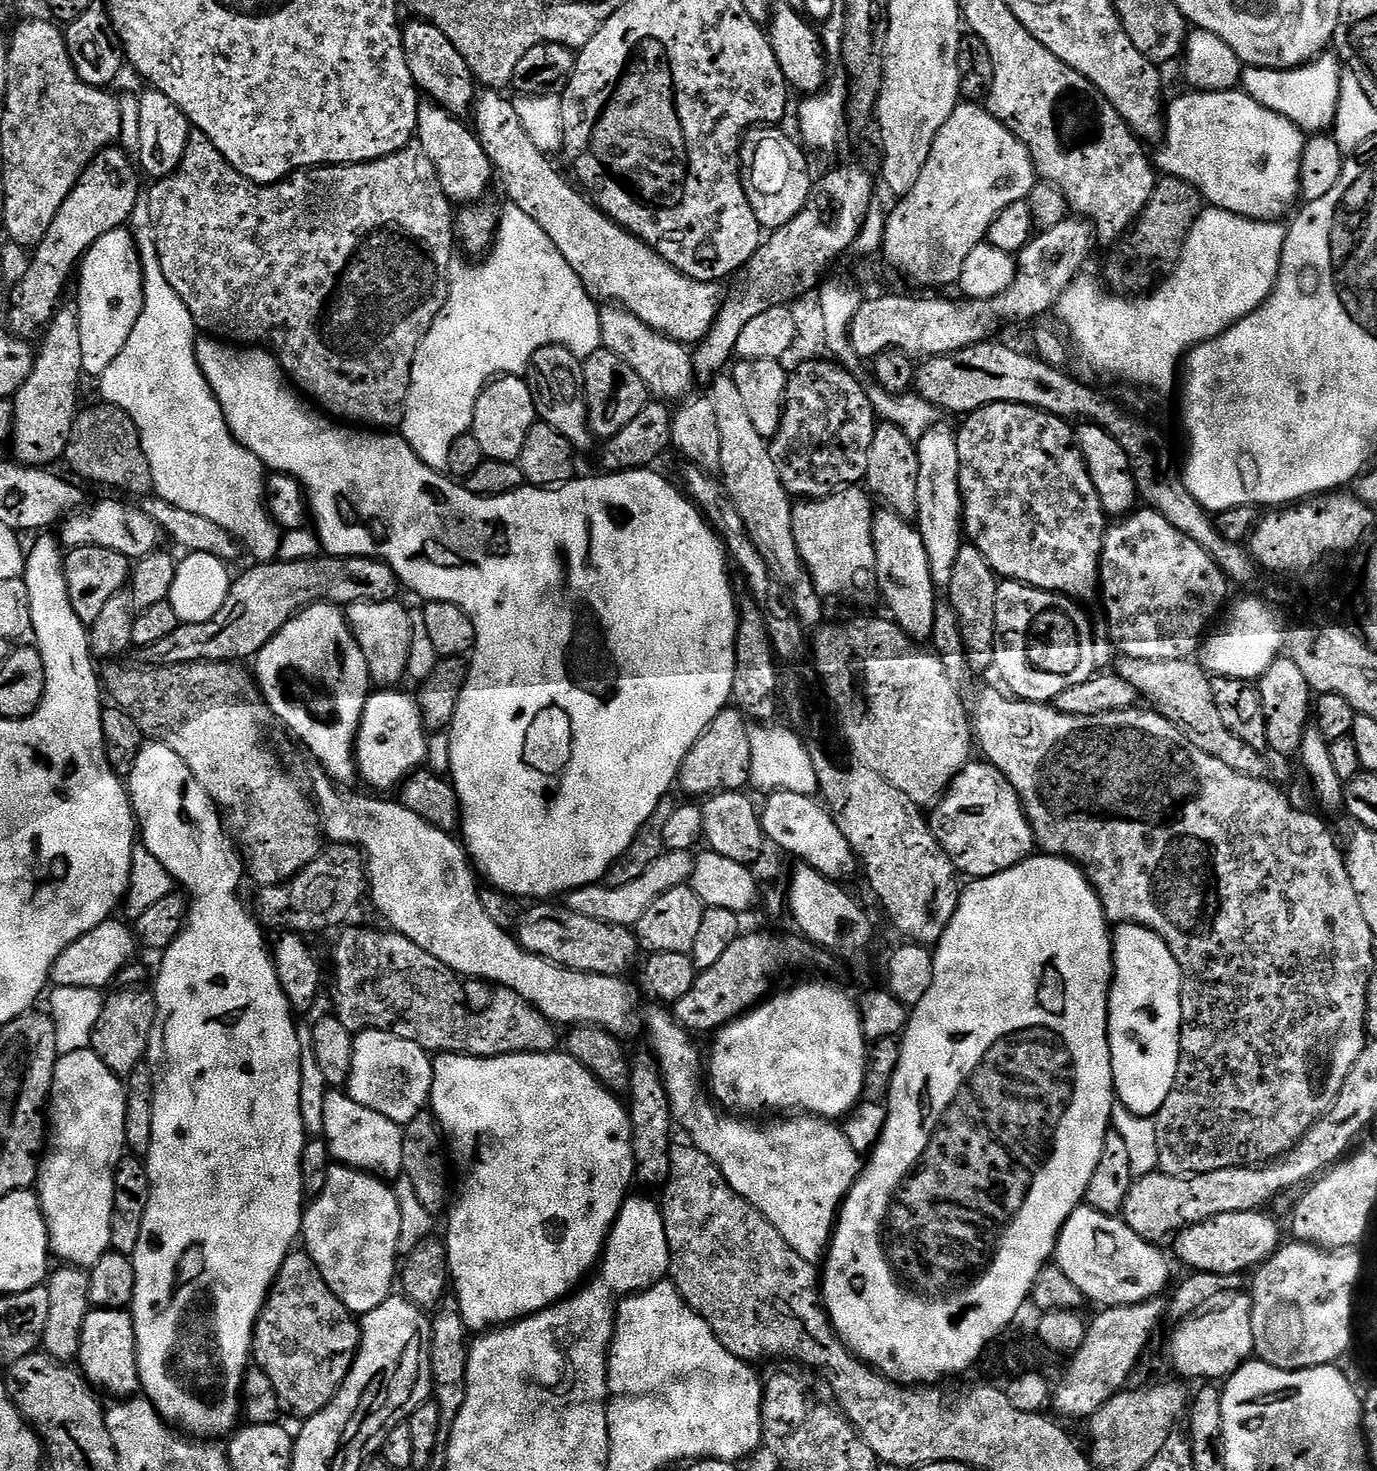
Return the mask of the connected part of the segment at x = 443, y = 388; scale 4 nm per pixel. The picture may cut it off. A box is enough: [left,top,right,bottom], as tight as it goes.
[406,204,602,470]

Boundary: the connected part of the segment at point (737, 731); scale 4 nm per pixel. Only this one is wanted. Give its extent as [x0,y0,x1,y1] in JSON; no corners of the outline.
[678,706,752,798]

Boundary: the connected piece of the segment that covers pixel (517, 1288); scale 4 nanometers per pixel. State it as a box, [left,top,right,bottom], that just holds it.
[430,1050,636,1334]

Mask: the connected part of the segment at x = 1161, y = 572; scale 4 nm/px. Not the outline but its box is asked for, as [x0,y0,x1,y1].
[1100,509,1228,660]

